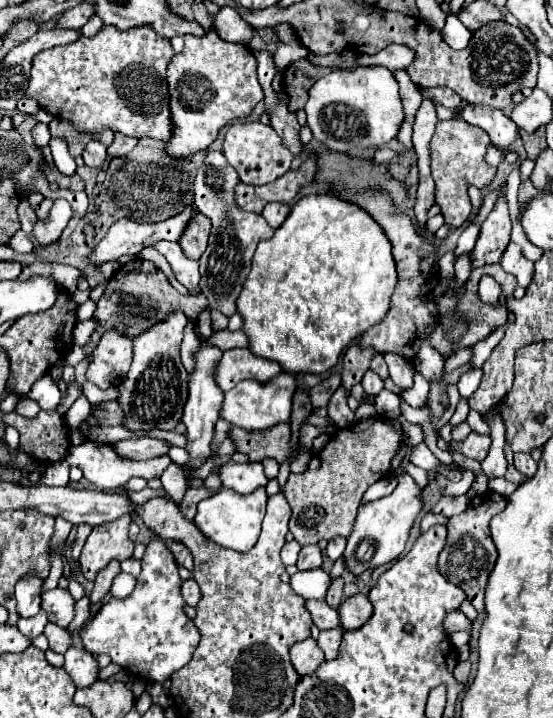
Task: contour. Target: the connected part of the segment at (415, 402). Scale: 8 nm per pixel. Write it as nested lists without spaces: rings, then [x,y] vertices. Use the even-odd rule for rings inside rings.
[[[417,372],[415,374],[415,384],[413,384],[413,388],[409,390],[409,392],[401,392],[399,396],[405,400],[405,402],[409,402],[413,408],[425,408],[427,406],[427,394],[429,394],[429,382]]]

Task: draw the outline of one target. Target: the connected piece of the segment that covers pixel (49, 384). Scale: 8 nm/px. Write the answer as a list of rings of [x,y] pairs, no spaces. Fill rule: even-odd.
[[[45,374],[45,378],[37,380],[27,396],[35,398],[35,402],[39,402],[41,410],[47,410],[47,412],[55,412],[61,402],[61,392],[49,374]]]

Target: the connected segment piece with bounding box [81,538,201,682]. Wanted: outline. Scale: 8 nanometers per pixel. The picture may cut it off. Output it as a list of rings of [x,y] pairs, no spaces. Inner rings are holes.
[[[157,538],[151,540],[141,564],[143,570],[137,576],[135,590],[127,598],[111,598],[103,604],[103,608],[83,624],[81,642],[85,650],[111,656],[113,664],[119,664],[141,680],[165,682],[177,668],[183,668],[191,660],[201,636],[183,610],[181,578],[167,544]]]

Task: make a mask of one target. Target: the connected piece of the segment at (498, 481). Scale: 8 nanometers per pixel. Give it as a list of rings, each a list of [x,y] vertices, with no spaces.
[[[489,478],[489,488],[495,490],[495,492],[499,492],[499,494],[503,494],[503,496],[511,496],[517,486],[511,484],[511,482],[505,480],[505,478]]]

